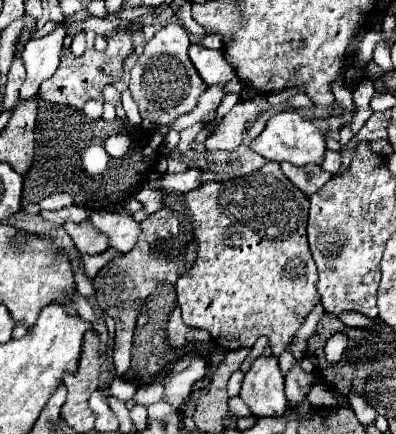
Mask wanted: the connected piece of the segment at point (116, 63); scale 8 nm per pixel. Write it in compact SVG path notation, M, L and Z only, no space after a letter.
M120 30L118 34L108 38L108 48L106 48L104 54L100 54L96 50L88 50L80 58L74 58L72 54L64 54L56 74L42 82L40 96L46 98L46 102L68 104L68 106L76 106L76 108L82 108L88 98L98 98L100 102L104 102L102 96L100 96L100 88L122 78L124 60L132 54L132 50L134 48L132 48L132 42L130 42L130 30Z

